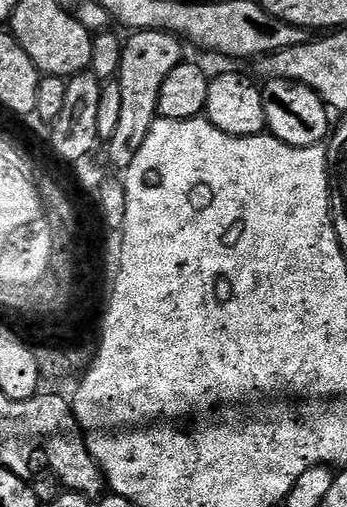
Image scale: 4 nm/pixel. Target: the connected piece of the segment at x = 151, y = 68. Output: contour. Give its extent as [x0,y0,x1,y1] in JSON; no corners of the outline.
[106,31,184,169]

